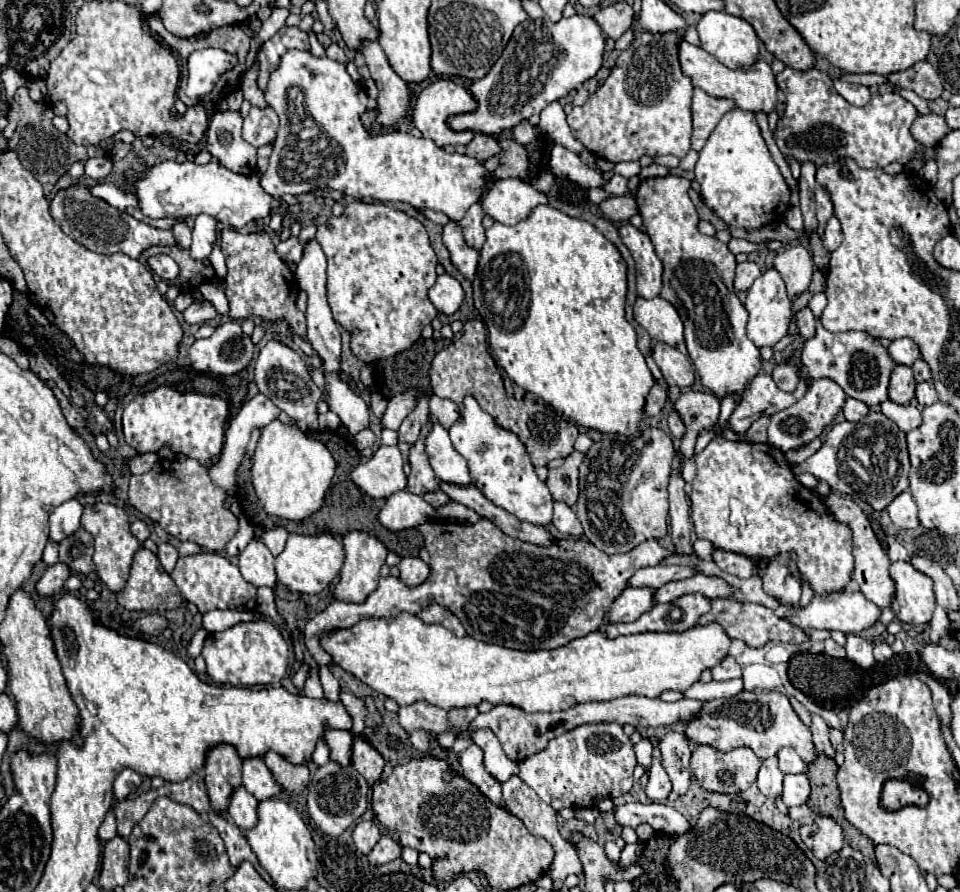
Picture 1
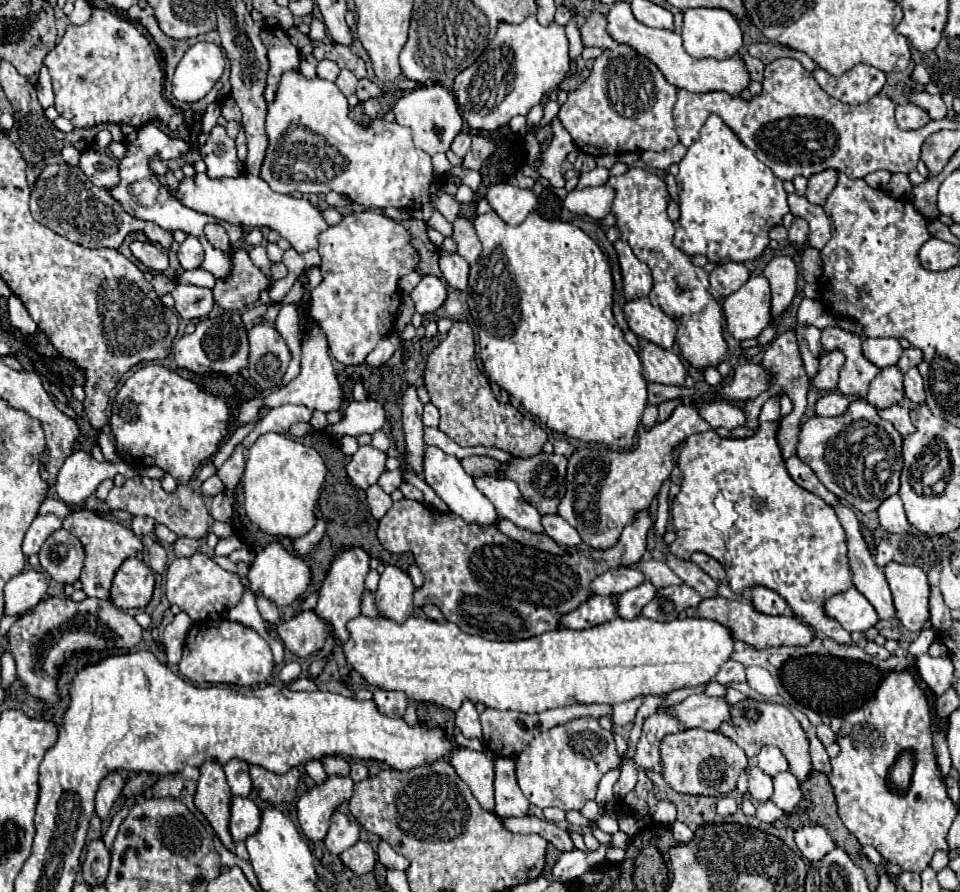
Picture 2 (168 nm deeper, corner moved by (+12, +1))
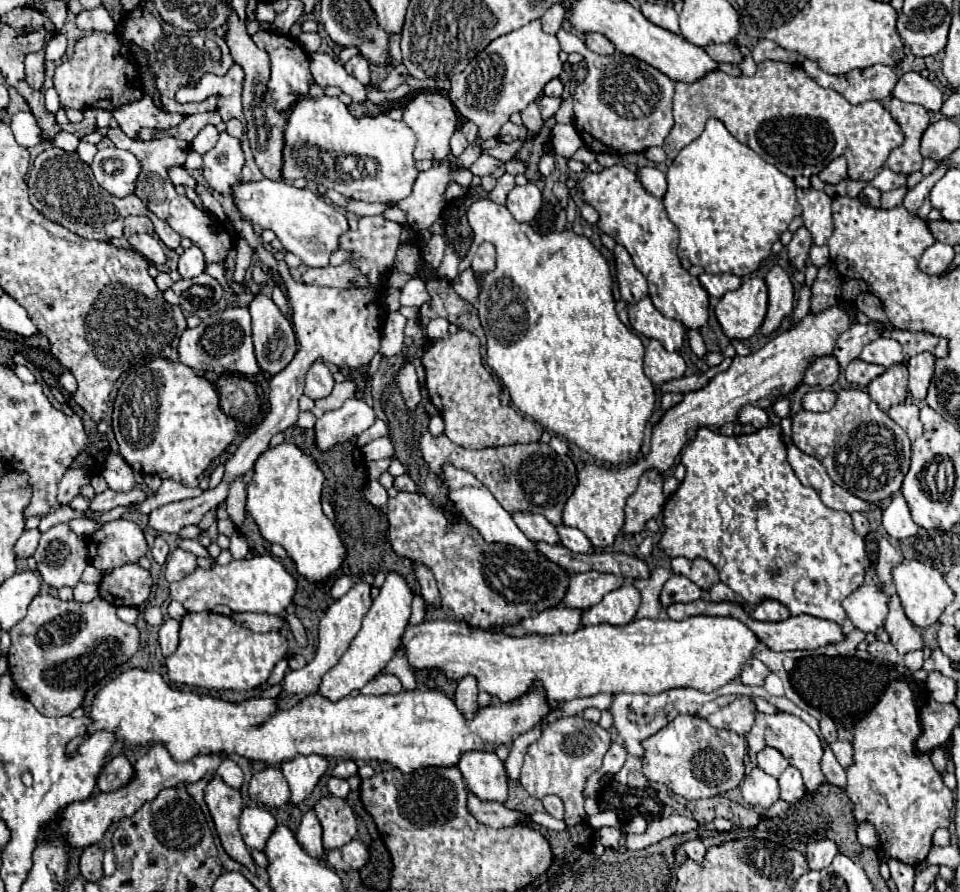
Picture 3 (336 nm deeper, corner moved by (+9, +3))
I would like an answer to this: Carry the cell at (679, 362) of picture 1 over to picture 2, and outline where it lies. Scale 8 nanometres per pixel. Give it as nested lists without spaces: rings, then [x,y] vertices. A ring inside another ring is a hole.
[[[646,343],[640,351],[640,359],[646,381],[662,385],[684,385],[686,367],[672,351],[666,351],[654,343]]]

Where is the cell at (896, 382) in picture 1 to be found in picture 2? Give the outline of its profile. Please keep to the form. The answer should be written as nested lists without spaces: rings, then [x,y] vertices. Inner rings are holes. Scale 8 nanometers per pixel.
[[[898,367],[882,369],[870,383],[870,391],[866,395],[866,401],[876,409],[888,409],[900,403],[902,399],[904,399],[904,387],[902,387],[902,373]]]

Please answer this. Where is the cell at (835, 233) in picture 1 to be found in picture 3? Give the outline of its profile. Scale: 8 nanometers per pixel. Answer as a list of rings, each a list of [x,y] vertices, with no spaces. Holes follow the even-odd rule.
[[[797,189],[797,201],[803,207],[805,227],[811,231],[815,245],[825,245],[833,235],[831,221],[831,197],[825,191]]]

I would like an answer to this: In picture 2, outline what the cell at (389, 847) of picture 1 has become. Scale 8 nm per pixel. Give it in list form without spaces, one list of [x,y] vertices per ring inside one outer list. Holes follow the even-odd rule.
[[[358,841],[356,845],[352,845],[344,853],[340,853],[340,861],[348,869],[352,869],[356,875],[362,875],[362,873],[370,873],[374,869],[376,853],[366,841]]]

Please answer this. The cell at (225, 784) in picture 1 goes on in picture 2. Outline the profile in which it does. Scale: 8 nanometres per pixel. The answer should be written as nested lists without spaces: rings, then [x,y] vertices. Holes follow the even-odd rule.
[[[206,761],[200,767],[198,789],[194,795],[194,805],[202,811],[202,815],[212,825],[214,833],[220,837],[224,847],[234,853],[234,841],[228,831],[228,815],[230,815],[232,791],[226,783],[226,775],[222,765],[214,761]]]

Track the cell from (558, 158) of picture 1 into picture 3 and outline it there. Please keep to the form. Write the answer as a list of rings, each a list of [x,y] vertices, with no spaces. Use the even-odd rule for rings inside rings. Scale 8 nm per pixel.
[[[557,123],[552,128],[551,144],[552,148],[555,149],[555,155],[561,155],[561,157],[569,159],[569,157],[573,157],[573,153],[579,147],[583,147],[583,139],[579,137],[579,133],[573,125]]]

